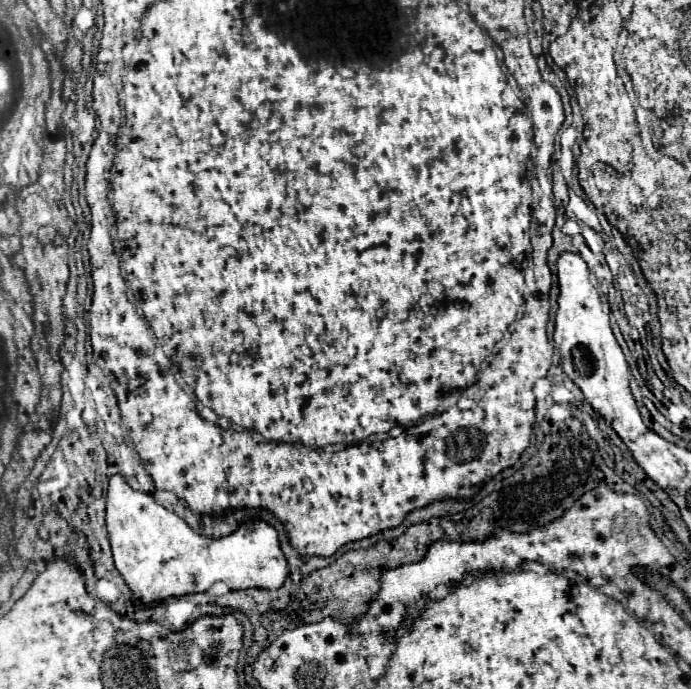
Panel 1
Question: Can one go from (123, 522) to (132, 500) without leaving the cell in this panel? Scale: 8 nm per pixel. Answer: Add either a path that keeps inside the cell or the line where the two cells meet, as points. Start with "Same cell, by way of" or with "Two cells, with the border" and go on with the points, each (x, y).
Same cell, by way of (128, 511)

